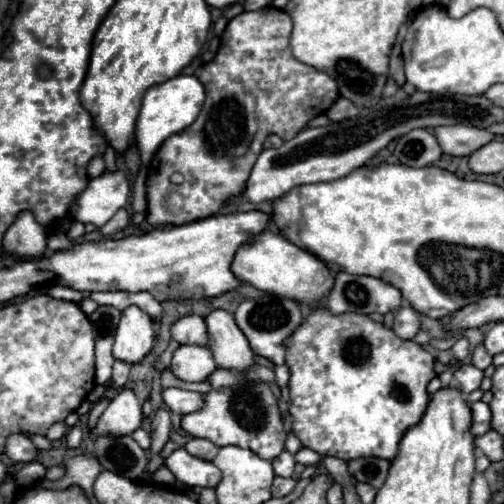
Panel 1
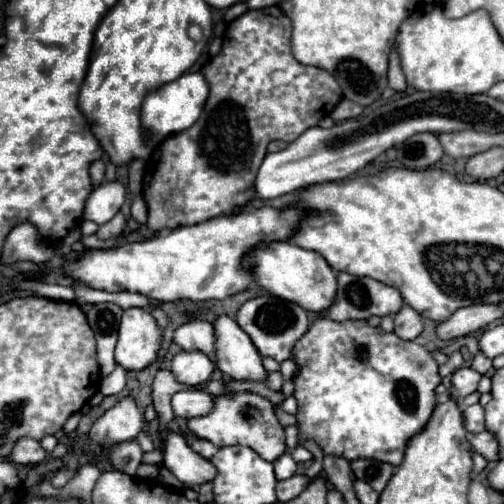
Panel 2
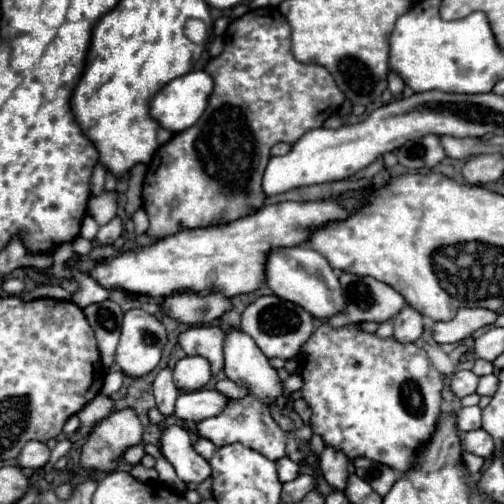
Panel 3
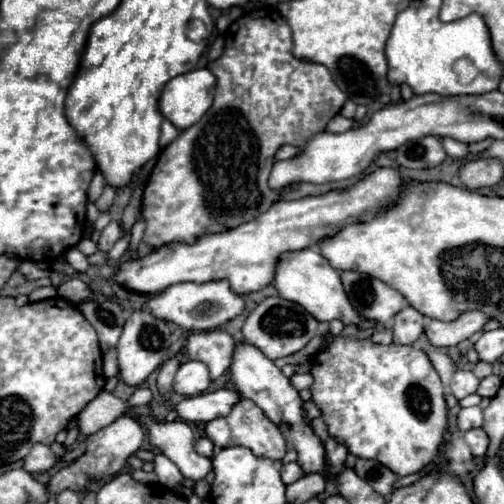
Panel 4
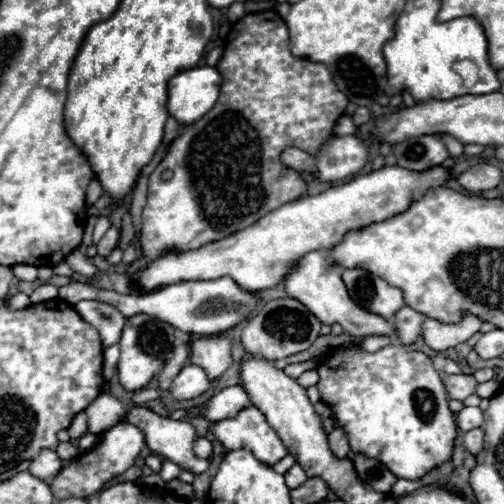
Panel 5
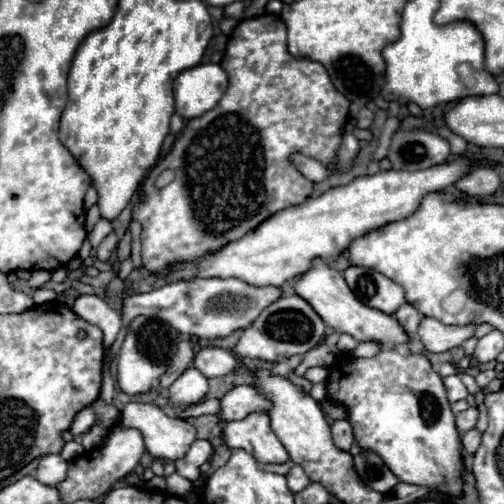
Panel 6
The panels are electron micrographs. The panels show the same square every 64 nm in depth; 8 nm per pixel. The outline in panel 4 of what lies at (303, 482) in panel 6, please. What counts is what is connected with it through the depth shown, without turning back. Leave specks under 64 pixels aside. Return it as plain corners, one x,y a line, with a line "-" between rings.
290,462
290,464
282,466
282,468
280,468
280,474
282,474
284,484
294,484
296,480
300,480
300,478
304,476
302,468
300,468
296,462

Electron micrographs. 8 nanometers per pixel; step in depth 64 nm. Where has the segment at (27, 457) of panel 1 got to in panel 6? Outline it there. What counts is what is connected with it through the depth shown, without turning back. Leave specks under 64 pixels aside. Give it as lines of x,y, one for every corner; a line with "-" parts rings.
46,454
36,470
36,480
46,486
58,486
68,476
68,462
60,454

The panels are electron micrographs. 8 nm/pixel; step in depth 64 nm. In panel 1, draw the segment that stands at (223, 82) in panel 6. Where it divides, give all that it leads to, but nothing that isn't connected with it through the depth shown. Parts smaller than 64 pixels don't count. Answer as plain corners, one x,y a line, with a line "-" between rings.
180,74
172,80
166,80
164,84
156,84
144,94
140,116
136,122
136,142
138,142
138,150
142,156
144,168
148,166
154,152
160,148
160,144
168,136
182,132
184,128
188,128
188,124
192,124
196,120
196,116
200,114
200,108
204,104
204,96
206,96
206,92
204,92
202,82
196,76
184,76
184,74

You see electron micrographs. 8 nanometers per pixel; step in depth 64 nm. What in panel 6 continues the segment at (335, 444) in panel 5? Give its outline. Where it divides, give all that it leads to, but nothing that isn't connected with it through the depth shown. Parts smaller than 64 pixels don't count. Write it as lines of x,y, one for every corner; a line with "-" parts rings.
336,420
334,422
334,428
332,428
332,438
334,438
334,444
342,450
350,450
352,442
354,442
354,432
352,432
352,426
348,420

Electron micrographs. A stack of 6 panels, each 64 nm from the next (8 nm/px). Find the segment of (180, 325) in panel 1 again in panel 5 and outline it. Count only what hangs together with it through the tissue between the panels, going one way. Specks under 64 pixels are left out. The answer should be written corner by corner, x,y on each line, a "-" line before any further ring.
210,336
210,338
196,338
192,342
190,362
204,368
210,380
222,376
232,366
232,352
230,342
224,336

